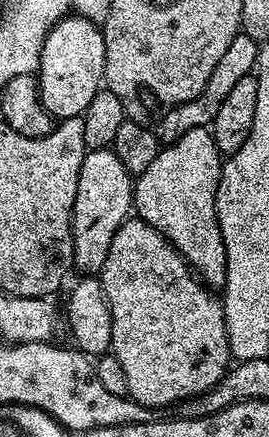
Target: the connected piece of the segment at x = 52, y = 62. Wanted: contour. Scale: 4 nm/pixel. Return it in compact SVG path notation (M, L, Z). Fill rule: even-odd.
M65 16L55 23L45 37L41 49L41 63L37 66L37 83L41 93L43 108L55 120L66 118L80 118L84 115L87 104L95 97L95 92L102 89L105 76L105 36L102 27L96 22L89 22L86 18Z

